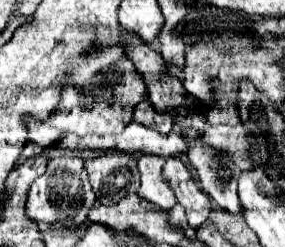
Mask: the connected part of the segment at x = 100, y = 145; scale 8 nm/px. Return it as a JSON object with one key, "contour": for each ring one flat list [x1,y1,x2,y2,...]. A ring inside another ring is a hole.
{"contour":[[129,123,119,137,103,139,103,137,91,137,89,141,77,141,71,135,63,137,59,141,59,147,87,147,87,149,121,149,121,151,143,151,153,153,159,157,175,157,177,153,187,151,187,141,179,133,161,135,149,127,143,127,139,123]]}

